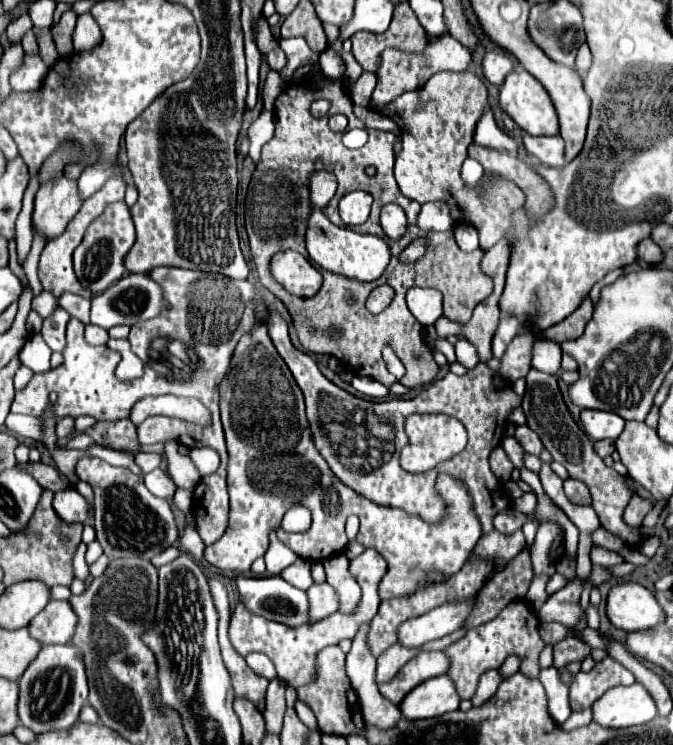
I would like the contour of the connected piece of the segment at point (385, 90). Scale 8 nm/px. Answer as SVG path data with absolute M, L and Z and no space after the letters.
M444 35L440 39L430 39L428 47L422 55L416 53L402 53L396 49L386 49L380 55L380 65L376 69L376 79L378 85L374 89L374 103L376 105L386 105L388 101L392 101L394 97L402 95L404 91L412 91L412 89L420 89L424 87L424 83L440 71L454 71L454 73L464 73L468 71L472 61L470 51L456 39L452 39L450 35Z

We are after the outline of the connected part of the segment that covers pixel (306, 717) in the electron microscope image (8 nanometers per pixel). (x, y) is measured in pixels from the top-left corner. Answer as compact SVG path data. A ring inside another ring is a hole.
M296 701L296 705L294 705L294 709L296 709L296 713L298 713L298 717L300 717L300 721L308 727L308 729L318 729L318 725L316 725L316 717L314 717L314 713L302 703L302 701Z

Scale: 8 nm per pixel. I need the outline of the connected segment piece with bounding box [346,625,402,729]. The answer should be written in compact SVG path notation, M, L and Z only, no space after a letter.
M362 625L352 641L352 649L346 655L346 673L352 681L352 687L358 695L358 703L364 715L364 721L376 725L378 729L390 729L400 721L402 713L398 705L380 695L376 685L376 659L368 653L366 645L368 625Z

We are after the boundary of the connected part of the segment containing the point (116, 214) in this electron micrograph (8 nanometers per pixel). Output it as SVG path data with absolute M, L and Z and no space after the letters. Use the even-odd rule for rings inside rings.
M116 201L112 205L106 205L104 213L92 221L90 229L86 229L82 243L74 251L74 271L84 287L90 287L92 293L102 293L106 287L110 287L114 281L124 277L126 269L122 265L124 255L134 245L134 223L130 209L124 201Z

